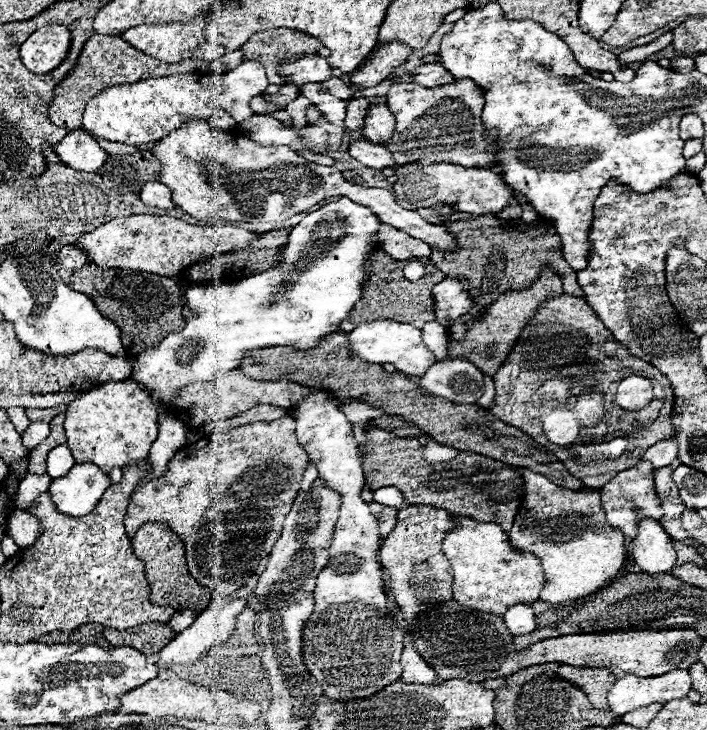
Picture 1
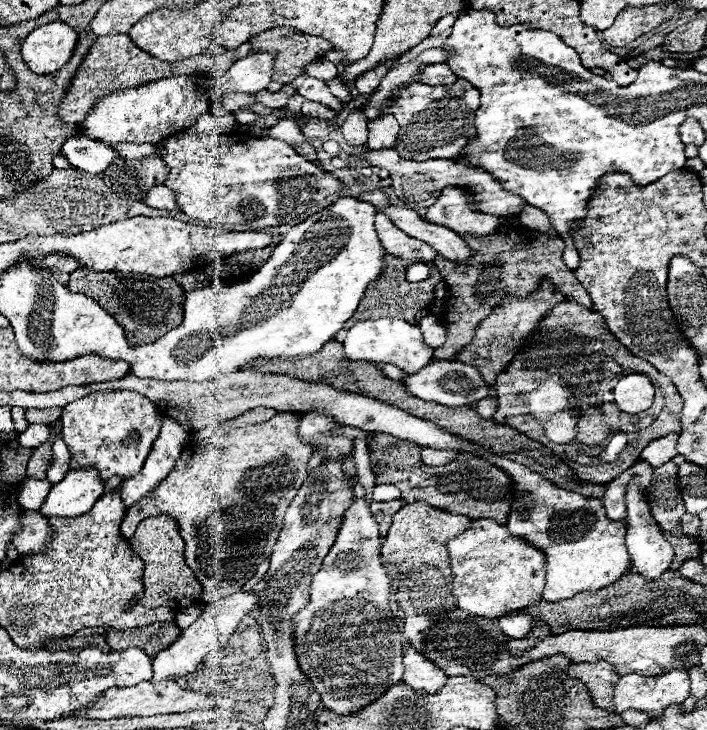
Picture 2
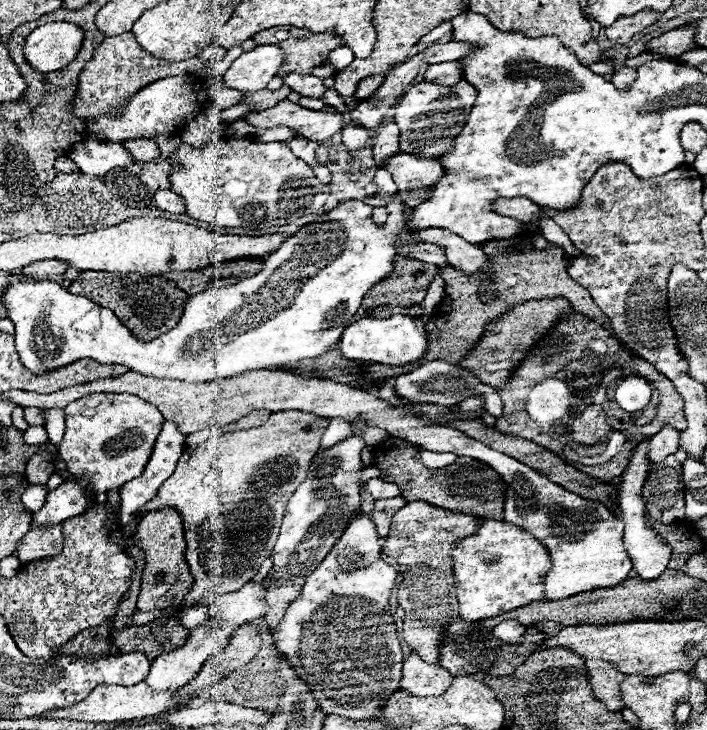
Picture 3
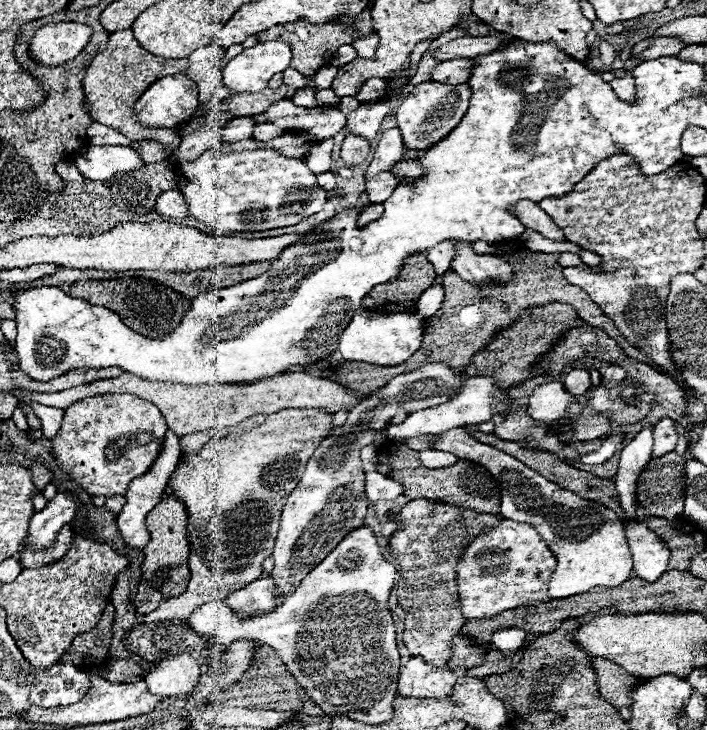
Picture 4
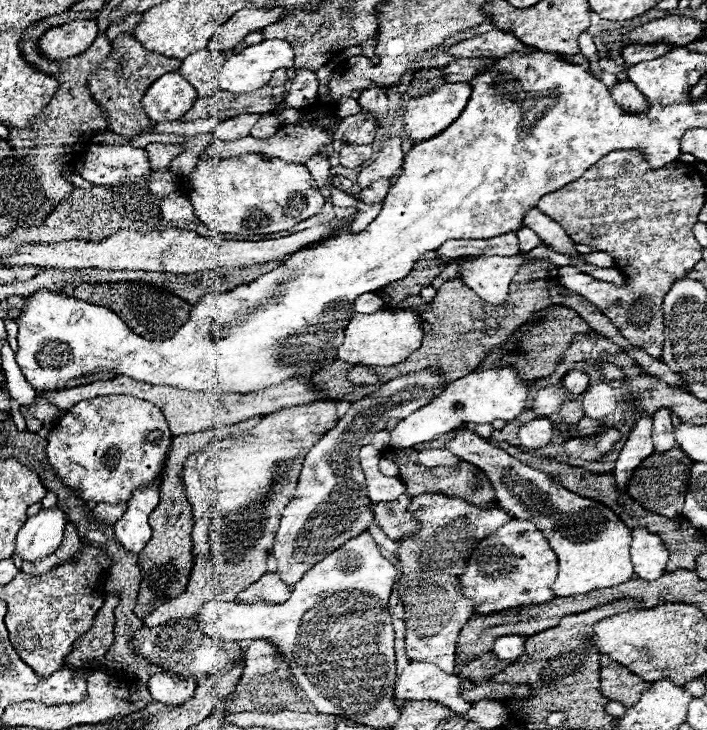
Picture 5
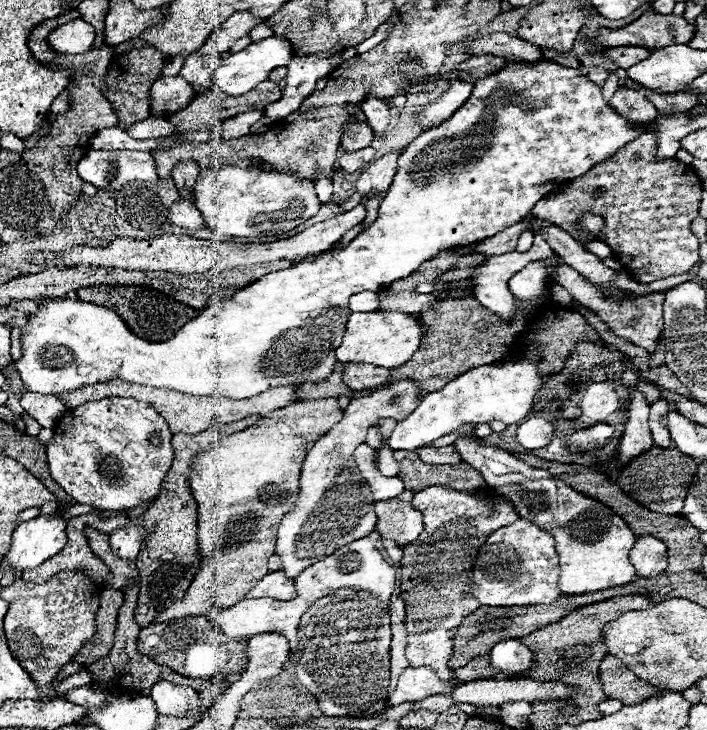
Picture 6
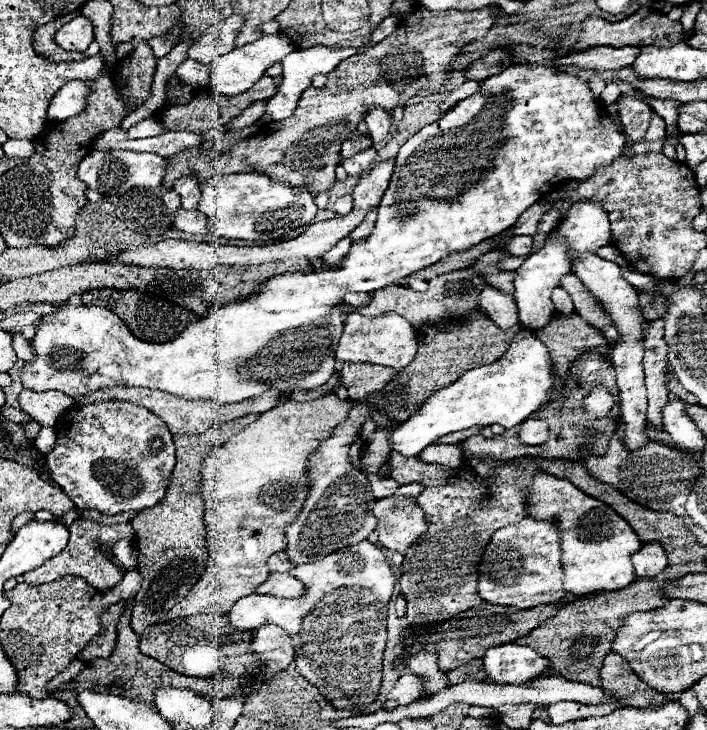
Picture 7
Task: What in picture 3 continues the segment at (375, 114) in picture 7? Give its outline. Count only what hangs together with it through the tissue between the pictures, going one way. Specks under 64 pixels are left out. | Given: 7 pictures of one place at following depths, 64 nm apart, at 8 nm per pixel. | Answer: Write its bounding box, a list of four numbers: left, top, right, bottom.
[356,74,384,100]

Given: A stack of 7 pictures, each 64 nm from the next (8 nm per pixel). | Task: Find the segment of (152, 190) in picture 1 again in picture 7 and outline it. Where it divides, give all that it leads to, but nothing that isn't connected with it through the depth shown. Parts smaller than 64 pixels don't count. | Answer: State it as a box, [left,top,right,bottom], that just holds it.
[174,210,208,234]

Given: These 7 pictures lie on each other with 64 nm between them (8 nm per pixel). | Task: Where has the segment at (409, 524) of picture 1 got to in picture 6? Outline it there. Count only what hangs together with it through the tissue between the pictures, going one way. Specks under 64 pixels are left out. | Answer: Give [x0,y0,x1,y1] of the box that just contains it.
[400,486,518,680]

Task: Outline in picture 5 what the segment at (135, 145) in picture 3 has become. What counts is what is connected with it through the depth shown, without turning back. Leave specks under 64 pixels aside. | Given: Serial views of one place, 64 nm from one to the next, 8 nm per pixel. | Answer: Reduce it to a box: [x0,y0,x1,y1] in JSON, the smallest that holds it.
[144,144,182,170]

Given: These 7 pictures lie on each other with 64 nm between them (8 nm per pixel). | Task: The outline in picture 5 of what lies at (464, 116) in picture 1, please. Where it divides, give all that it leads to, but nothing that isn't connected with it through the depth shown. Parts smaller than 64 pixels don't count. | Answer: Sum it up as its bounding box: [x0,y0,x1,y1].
[400,82,472,142]

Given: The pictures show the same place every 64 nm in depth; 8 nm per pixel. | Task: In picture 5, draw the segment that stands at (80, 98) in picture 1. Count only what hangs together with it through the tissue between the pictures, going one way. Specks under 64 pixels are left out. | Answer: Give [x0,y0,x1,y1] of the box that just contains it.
[88,14,182,138]

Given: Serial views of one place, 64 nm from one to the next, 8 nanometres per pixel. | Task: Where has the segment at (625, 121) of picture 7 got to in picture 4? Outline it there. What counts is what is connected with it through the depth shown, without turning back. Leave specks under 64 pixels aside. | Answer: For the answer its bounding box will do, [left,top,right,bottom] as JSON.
[616,72,636,102]

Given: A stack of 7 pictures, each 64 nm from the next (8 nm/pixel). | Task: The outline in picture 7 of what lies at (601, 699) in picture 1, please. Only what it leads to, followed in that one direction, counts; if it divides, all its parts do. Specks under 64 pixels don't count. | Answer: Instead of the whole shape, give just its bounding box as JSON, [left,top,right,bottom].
[600,652,666,706]

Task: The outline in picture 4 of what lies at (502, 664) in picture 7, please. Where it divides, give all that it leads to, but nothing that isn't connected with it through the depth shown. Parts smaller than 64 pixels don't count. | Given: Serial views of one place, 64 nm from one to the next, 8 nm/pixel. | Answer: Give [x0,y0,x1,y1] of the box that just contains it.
[492,628,526,656]

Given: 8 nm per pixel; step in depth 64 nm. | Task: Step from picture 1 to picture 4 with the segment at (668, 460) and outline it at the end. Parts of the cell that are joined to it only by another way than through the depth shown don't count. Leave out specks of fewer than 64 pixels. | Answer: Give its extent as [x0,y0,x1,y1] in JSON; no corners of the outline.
[652,418,678,458]

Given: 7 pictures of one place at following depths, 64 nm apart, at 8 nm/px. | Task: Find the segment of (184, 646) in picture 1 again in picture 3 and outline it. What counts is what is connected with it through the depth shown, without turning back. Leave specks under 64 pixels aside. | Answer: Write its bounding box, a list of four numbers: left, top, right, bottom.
[146,582,266,692]

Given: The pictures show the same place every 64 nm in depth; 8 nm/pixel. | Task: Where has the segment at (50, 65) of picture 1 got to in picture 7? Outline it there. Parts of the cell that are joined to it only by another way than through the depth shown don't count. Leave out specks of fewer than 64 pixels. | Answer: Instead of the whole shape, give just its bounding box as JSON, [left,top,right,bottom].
[54,16,94,52]

